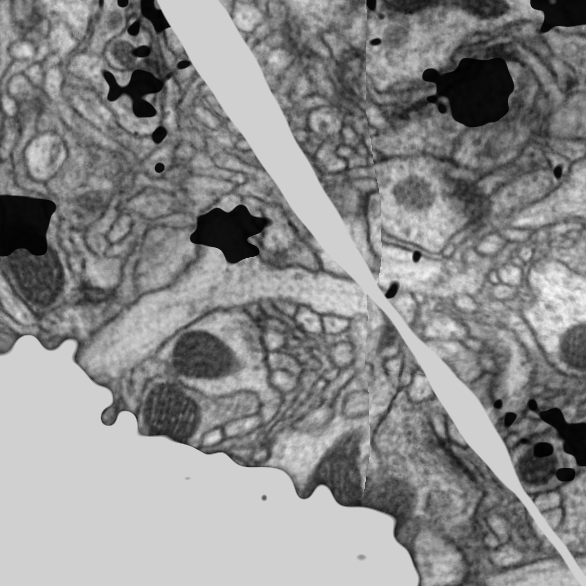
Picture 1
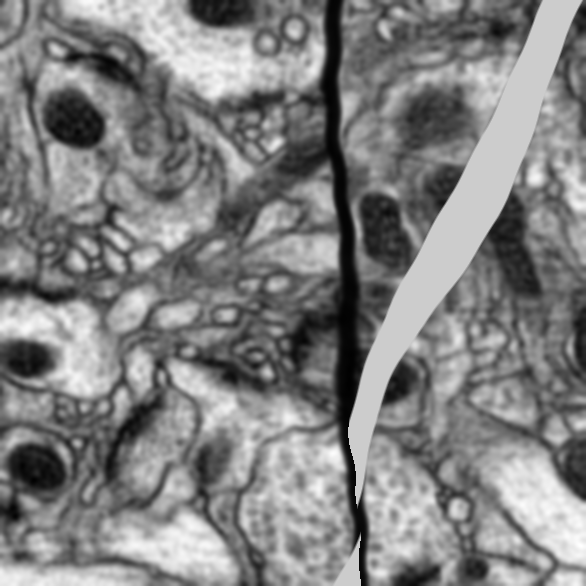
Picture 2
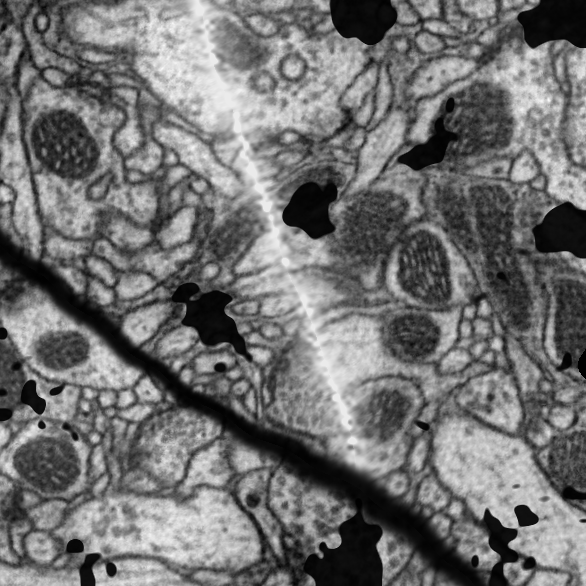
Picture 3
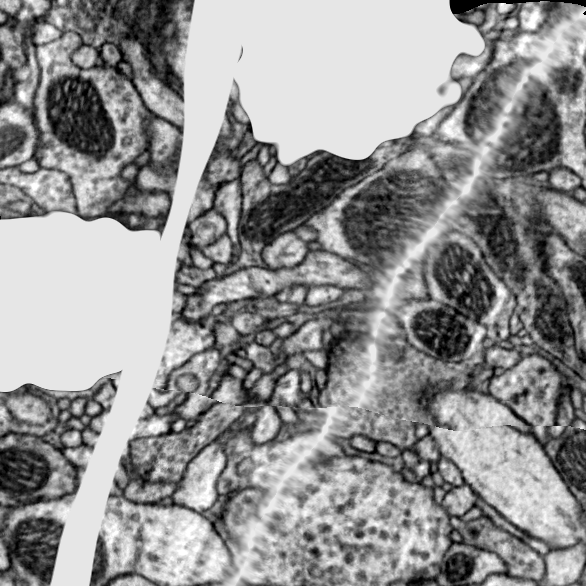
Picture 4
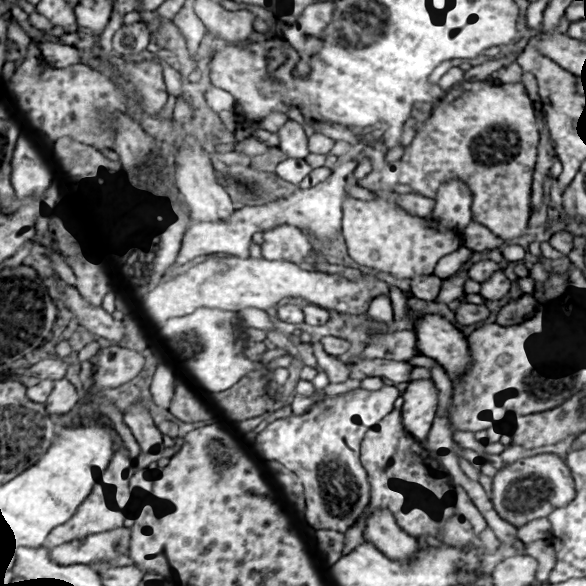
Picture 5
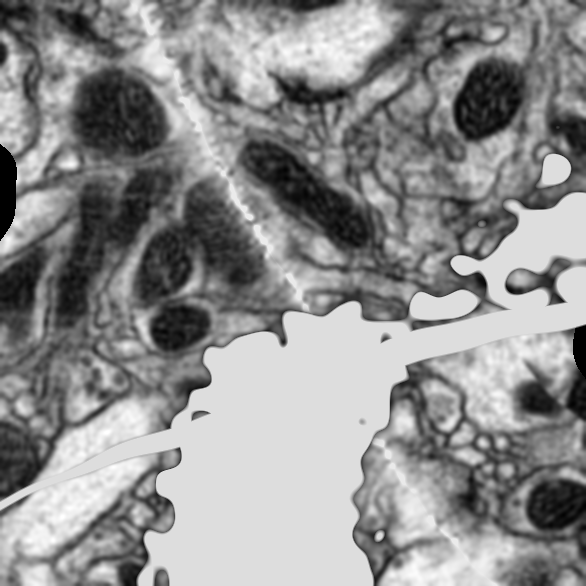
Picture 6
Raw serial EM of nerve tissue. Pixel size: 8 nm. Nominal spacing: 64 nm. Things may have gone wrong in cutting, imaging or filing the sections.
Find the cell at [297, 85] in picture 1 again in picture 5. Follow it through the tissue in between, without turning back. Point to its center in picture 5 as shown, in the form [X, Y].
[272, 122]

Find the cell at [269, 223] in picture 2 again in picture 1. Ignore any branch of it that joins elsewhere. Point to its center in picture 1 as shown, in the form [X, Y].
[280, 233]

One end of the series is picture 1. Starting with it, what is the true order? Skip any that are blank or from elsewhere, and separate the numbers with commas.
1, 5, 2, 3, 6, 4

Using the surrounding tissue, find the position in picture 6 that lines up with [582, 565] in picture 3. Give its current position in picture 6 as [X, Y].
[6, 560]

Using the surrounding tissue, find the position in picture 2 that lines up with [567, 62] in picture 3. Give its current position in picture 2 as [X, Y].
[578, 69]

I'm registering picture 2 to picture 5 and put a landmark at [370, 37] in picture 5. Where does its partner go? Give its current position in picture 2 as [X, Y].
[202, 13]

